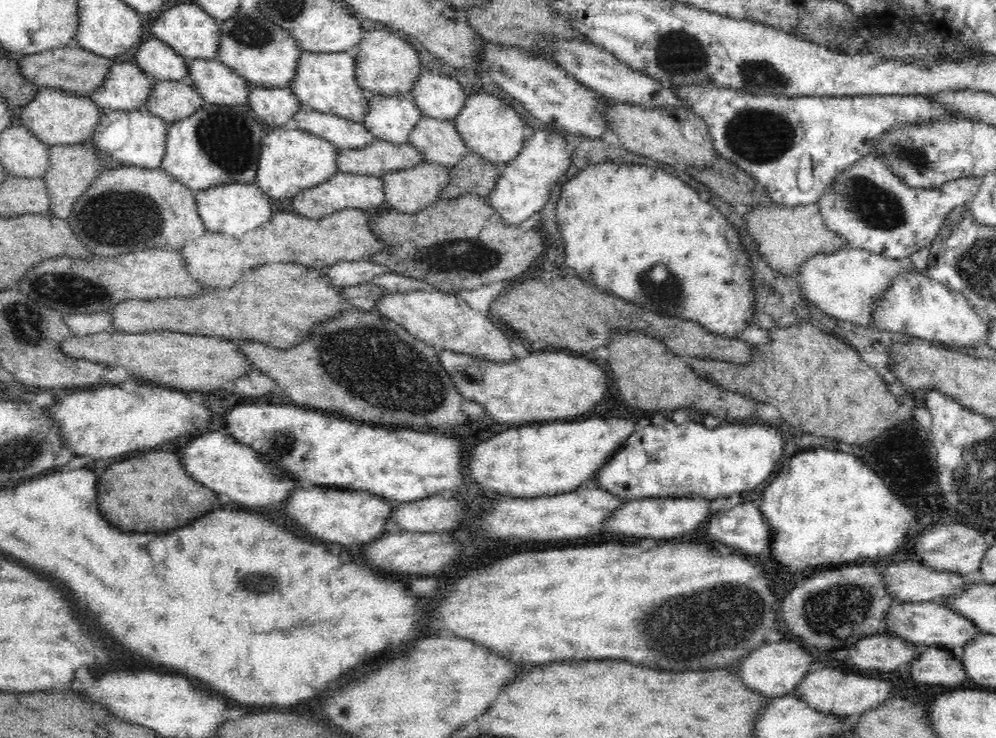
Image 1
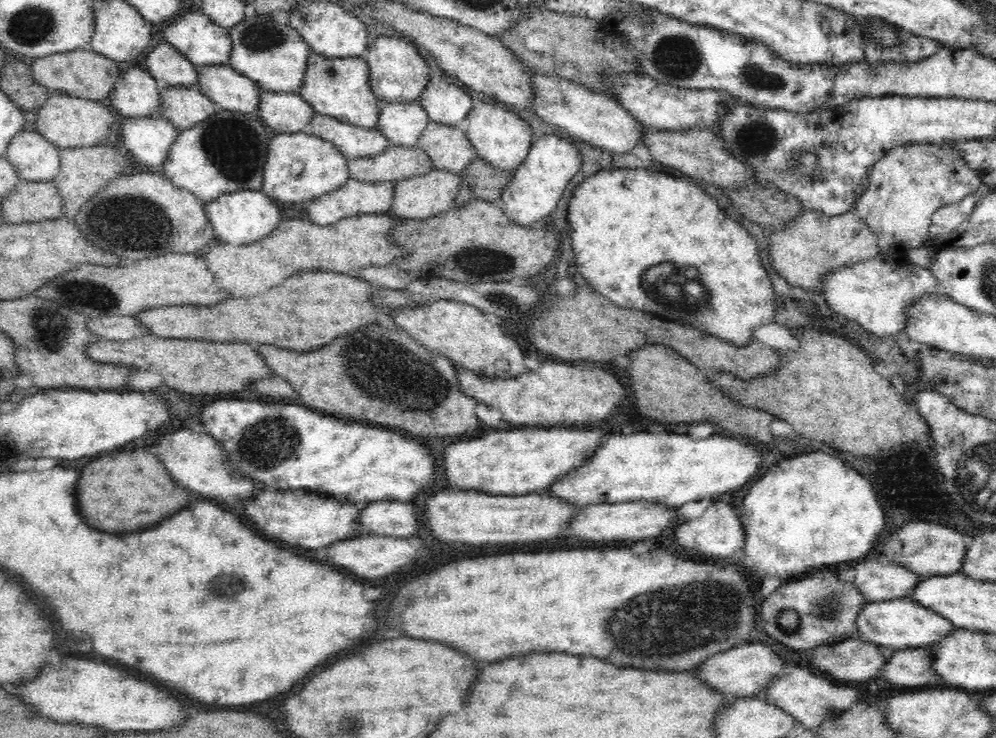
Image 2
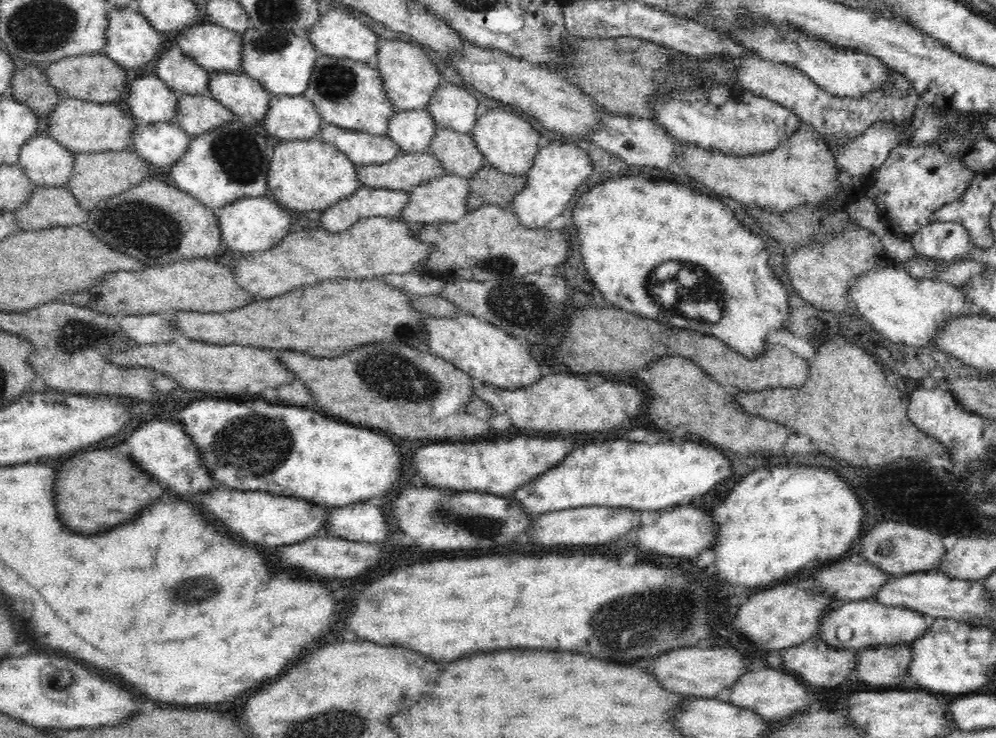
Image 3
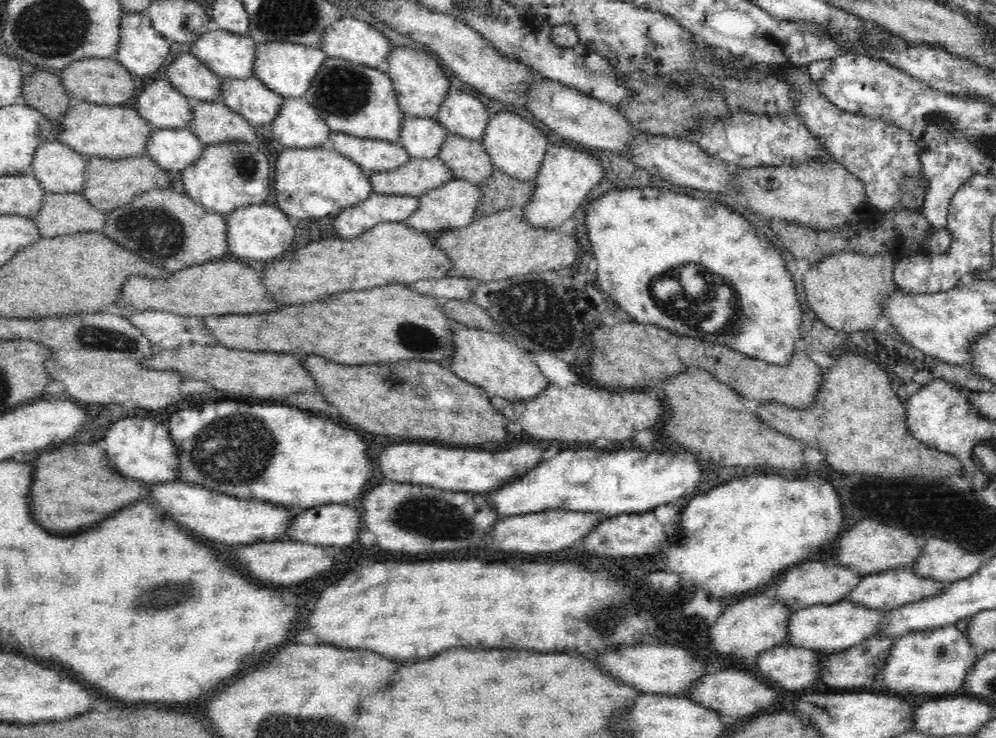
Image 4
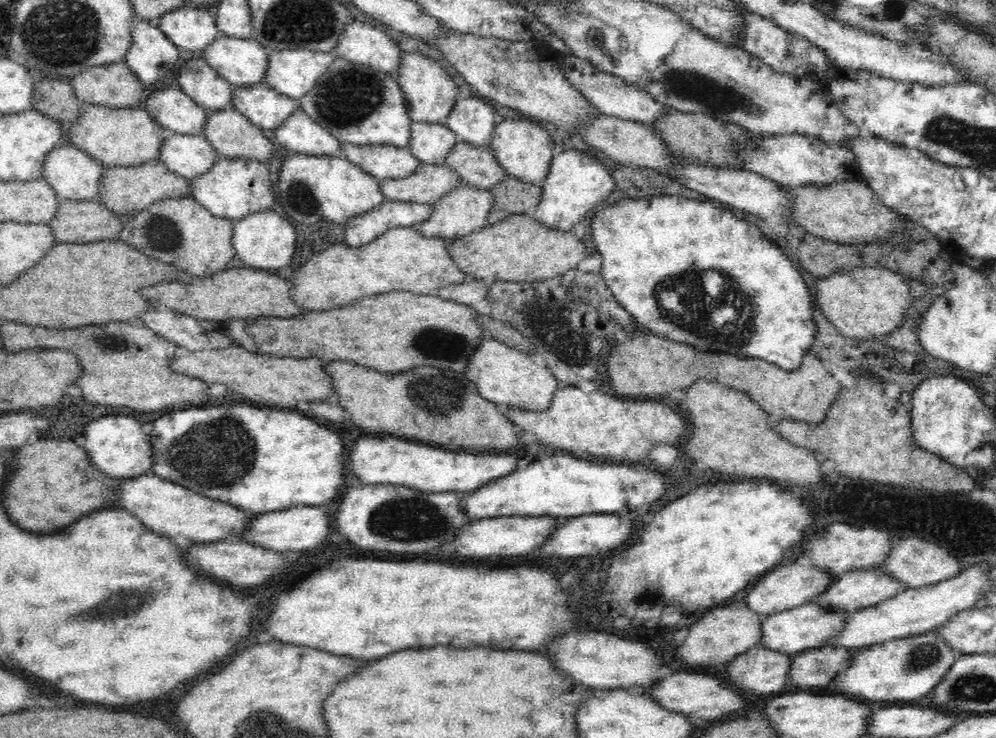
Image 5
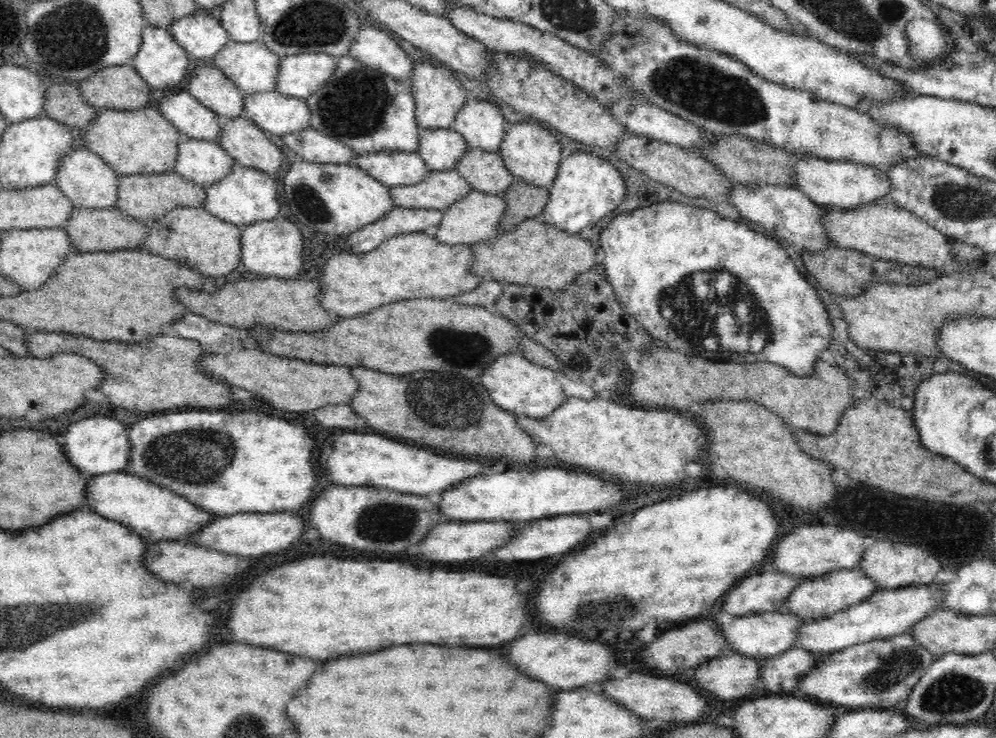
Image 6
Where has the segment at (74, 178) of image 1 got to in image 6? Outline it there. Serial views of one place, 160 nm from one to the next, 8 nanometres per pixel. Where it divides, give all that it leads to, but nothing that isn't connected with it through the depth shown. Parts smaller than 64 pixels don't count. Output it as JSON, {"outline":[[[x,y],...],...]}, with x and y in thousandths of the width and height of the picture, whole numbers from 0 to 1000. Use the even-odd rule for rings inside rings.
{"outline":[[[176,230],[148,237],[119,240],[117,282],[143,299],[159,301],[166,290],[179,280],[201,282],[208,272],[207,256],[181,238]]]}

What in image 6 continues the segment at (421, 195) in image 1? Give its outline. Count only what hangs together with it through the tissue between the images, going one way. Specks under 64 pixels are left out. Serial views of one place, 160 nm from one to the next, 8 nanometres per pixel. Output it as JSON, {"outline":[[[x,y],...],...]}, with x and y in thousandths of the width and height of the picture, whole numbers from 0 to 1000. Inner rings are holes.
{"outline":[[[474,259],[464,268],[463,272],[457,274],[445,290],[444,304],[435,314],[438,327],[444,331],[470,332],[491,327],[500,321],[503,314],[500,306],[504,301],[503,295],[508,285],[509,276],[505,264],[495,264]]]}

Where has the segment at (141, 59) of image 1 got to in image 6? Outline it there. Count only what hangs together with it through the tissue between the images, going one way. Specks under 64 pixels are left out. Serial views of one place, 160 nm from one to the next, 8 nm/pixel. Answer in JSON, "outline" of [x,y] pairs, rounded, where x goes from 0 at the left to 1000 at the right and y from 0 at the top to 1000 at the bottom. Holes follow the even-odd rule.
{"outline":[[[199,91],[190,111],[190,126],[214,149],[224,171],[242,157],[246,129],[219,91]]]}

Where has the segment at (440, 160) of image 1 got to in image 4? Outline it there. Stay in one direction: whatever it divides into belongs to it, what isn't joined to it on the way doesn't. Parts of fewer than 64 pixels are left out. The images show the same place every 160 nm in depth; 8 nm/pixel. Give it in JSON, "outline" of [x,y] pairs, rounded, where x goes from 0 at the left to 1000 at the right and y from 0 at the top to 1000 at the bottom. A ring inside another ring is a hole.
{"outline":[[[450,182],[441,203],[441,213],[458,243],[466,243],[480,252],[496,232],[495,220],[483,190]]]}

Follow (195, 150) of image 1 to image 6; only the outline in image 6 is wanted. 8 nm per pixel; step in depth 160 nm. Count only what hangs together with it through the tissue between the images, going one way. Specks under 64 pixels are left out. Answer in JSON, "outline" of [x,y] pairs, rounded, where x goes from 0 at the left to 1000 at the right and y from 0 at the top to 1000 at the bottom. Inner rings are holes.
{"outline":[[[237,224],[231,236],[207,255],[206,283],[216,294],[246,309],[259,301],[273,301],[281,287],[277,247],[265,232]]]}

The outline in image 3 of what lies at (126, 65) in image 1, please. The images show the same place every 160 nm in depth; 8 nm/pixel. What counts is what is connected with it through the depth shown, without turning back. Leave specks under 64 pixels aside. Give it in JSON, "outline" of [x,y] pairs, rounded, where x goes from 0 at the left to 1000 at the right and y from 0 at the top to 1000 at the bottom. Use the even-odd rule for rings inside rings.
{"outline":[[[158,102],[135,107],[129,125],[129,149],[136,172],[150,167],[179,167],[179,129]]]}

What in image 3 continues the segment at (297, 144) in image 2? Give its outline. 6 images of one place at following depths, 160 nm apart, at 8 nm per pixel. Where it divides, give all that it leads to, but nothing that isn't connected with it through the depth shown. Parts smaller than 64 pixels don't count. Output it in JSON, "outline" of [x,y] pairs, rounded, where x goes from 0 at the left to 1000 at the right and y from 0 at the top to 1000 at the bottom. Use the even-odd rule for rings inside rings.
{"outline":[[[293,188],[291,191],[277,192],[279,198],[274,203],[268,236],[268,255],[273,259],[275,271],[286,285],[299,285],[299,287],[323,287],[331,278],[355,263],[364,249],[360,245],[356,222],[335,196],[317,188]]]}

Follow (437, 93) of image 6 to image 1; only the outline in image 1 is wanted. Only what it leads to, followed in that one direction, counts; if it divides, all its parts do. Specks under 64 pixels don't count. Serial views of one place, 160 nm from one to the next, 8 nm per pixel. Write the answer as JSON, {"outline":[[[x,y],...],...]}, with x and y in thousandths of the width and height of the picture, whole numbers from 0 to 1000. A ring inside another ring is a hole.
{"outline":[[[371,41],[365,45],[356,66],[356,110],[366,126],[409,129],[422,98],[421,72],[414,61],[404,53],[403,45],[383,41]]]}

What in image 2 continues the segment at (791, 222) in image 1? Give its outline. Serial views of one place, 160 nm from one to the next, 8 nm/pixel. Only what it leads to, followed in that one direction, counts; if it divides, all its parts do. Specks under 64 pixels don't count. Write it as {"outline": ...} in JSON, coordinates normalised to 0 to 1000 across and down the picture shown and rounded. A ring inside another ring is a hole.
{"outline":[[[809,285],[797,295],[793,309],[787,308],[785,314],[775,317],[773,325],[774,355],[781,371],[798,390],[819,397],[825,396],[825,382],[833,370],[869,355],[869,351],[882,350],[886,343],[882,321],[876,316],[873,306],[854,286],[833,294]]]}

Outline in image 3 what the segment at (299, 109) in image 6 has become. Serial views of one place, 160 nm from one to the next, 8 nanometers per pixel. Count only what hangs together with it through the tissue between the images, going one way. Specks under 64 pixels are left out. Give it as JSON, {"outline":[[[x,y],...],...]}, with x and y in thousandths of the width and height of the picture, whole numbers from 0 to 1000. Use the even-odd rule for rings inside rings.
{"outline":[[[223,96],[211,102],[212,131],[227,144],[239,160],[245,163],[265,163],[272,130],[264,121],[261,110],[245,98]]]}

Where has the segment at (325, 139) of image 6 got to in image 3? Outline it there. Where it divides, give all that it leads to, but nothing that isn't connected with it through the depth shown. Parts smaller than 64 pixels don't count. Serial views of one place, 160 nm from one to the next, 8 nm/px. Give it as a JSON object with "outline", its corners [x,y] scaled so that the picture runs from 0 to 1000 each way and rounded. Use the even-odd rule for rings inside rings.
{"outline":[[[276,129],[271,134],[269,152],[263,171],[269,176],[271,184],[277,184],[277,192],[291,191],[293,188],[317,188],[320,184],[324,163],[315,140],[305,129],[289,130]]]}

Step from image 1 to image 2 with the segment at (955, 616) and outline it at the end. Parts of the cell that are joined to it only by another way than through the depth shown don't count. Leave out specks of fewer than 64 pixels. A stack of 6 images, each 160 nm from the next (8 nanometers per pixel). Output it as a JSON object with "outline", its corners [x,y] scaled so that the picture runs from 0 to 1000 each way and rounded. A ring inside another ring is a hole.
{"outline":[[[912,810],[894,812],[865,821],[859,837],[859,856],[852,864],[873,869],[890,881],[924,879],[945,870],[958,851],[954,839],[930,825],[920,814]]]}

